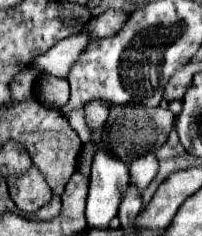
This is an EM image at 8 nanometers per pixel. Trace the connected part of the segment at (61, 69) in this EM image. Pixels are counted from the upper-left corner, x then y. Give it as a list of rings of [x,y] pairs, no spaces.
[[[79,32],[73,34],[65,40],[61,40],[59,44],[55,44],[49,52],[45,52],[43,56],[39,56],[37,60],[33,60],[35,66],[39,66],[43,72],[57,76],[57,78],[67,78],[71,64],[77,60],[79,52],[89,44],[89,34],[87,32]]]

